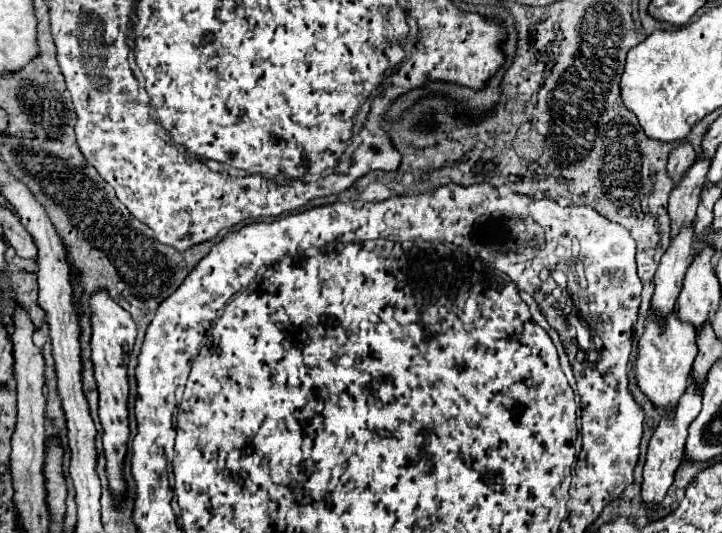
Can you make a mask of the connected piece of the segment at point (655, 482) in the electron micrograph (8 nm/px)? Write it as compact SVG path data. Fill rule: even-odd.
M694 384L688 386L686 394L682 396L682 400L678 402L676 406L676 412L674 412L674 420L668 420L668 418L662 418L660 420L660 426L656 428L652 440L650 440L650 446L648 446L648 458L646 458L646 466L644 466L644 482L642 482L642 500L646 504L652 504L652 502L662 502L668 488L672 486L674 482L674 474L678 470L678 466L682 464L682 450L684 450L684 442L686 442L686 436L688 436L688 426L690 422L694 422L694 418L698 416L700 412L700 406L702 406L702 394L700 394L700 388L694 388Z

